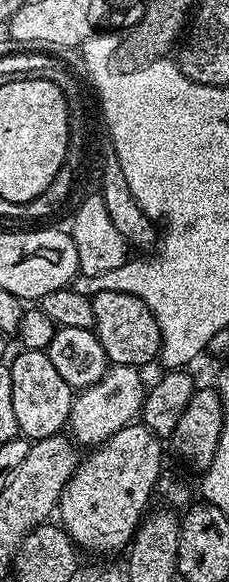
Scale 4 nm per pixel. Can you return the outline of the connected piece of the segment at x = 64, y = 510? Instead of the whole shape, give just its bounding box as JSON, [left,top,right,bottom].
[56,421,162,551]

